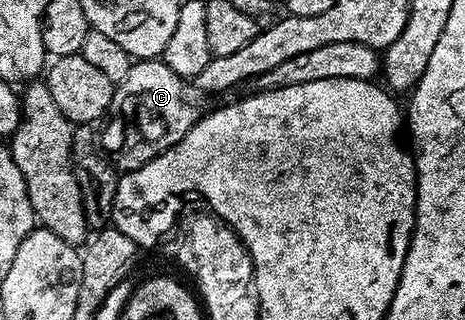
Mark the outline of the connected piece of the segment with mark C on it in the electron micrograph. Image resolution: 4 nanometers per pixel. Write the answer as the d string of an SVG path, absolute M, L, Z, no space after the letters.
M162 59L135 60L131 65L129 74L115 89L111 108L107 111L105 123L101 128L101 148L109 157L116 169L123 172L137 170L145 162L157 158L165 150L177 146L185 134L199 121L201 109L197 101L191 97L192 89L187 89L188 81L182 76L173 74L169 66L163 63Z

